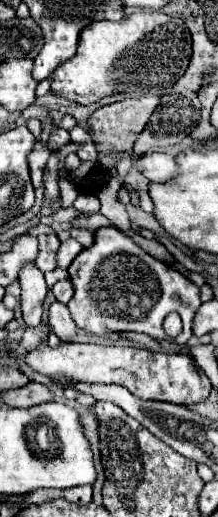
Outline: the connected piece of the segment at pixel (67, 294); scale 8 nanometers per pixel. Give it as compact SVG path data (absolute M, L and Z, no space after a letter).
M65 279L62 281L58 281L53 285L53 295L55 295L55 299L57 301L61 301L61 303L69 303L69 299L73 297L73 285L71 280Z

